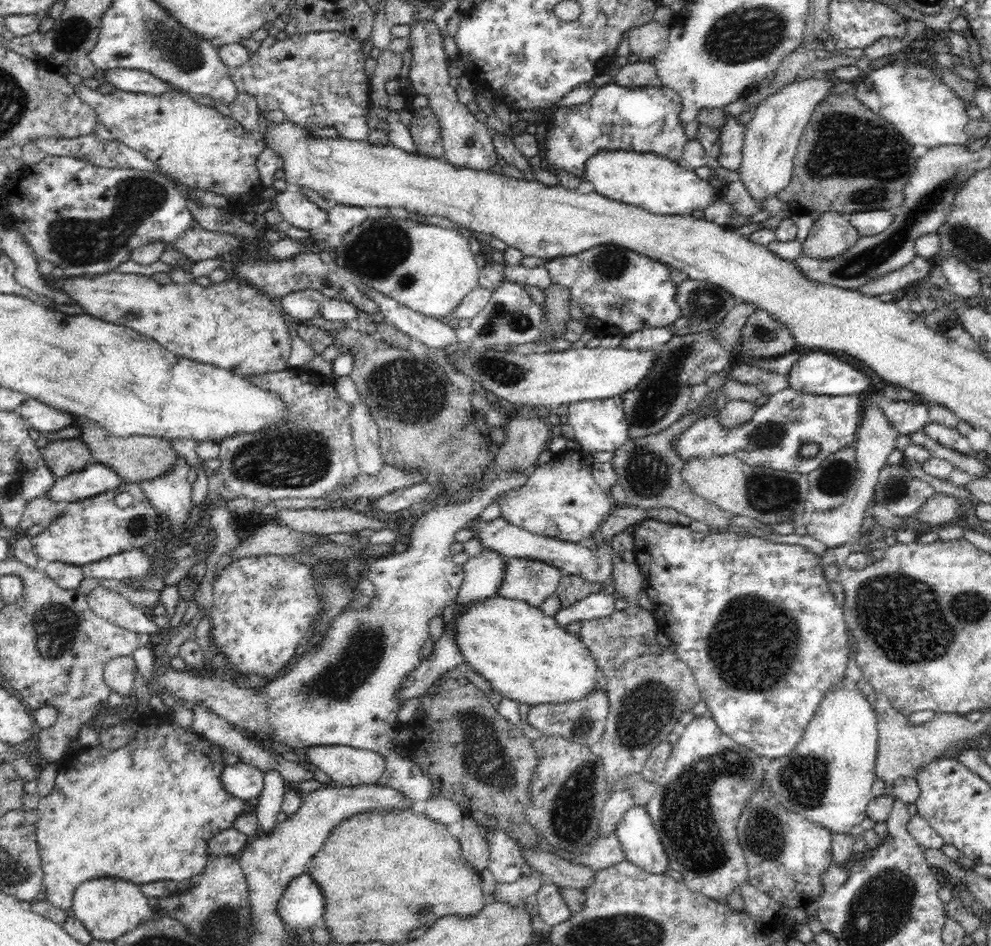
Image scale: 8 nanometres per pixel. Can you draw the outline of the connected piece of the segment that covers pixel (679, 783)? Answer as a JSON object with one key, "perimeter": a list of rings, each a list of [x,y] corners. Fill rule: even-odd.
{"perimeter":[[[710,715],[695,717],[673,744],[663,774],[654,782],[654,796],[645,806],[657,834],[661,835],[669,859],[669,870],[682,874],[682,882],[690,890],[708,895],[710,899],[727,902],[728,895],[732,892],[739,893],[738,887],[749,881],[747,861],[739,843],[736,822],[742,816],[750,794],[758,790],[758,782],[765,780],[765,770],[760,757],[724,734]]]}

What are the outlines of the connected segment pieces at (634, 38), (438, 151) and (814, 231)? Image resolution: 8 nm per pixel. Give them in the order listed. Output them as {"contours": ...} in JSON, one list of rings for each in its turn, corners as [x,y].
{"contours":[[[[658,22],[634,28],[630,32],[630,54],[636,54],[640,60],[651,61],[653,57],[666,50],[669,44],[669,27]]],[[[427,105],[412,112],[409,129],[418,154],[439,158],[445,152],[441,124],[432,107]]],[[[828,211],[814,220],[808,236],[802,242],[802,255],[818,259],[834,258],[854,246],[859,237],[849,214]]]]}

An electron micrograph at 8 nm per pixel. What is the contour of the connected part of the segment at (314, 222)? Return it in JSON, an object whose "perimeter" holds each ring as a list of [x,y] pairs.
{"perimeter":[[[297,188],[279,192],[274,208],[281,214],[282,220],[310,233],[316,232],[328,221],[328,213]]]}

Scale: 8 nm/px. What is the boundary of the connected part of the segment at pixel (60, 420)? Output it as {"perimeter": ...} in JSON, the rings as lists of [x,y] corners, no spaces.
{"perimeter":[[[31,397],[21,405],[18,412],[21,418],[25,420],[25,427],[38,430],[39,433],[62,430],[62,428],[72,425],[76,418],[74,415],[56,410],[52,406],[43,404]]]}

